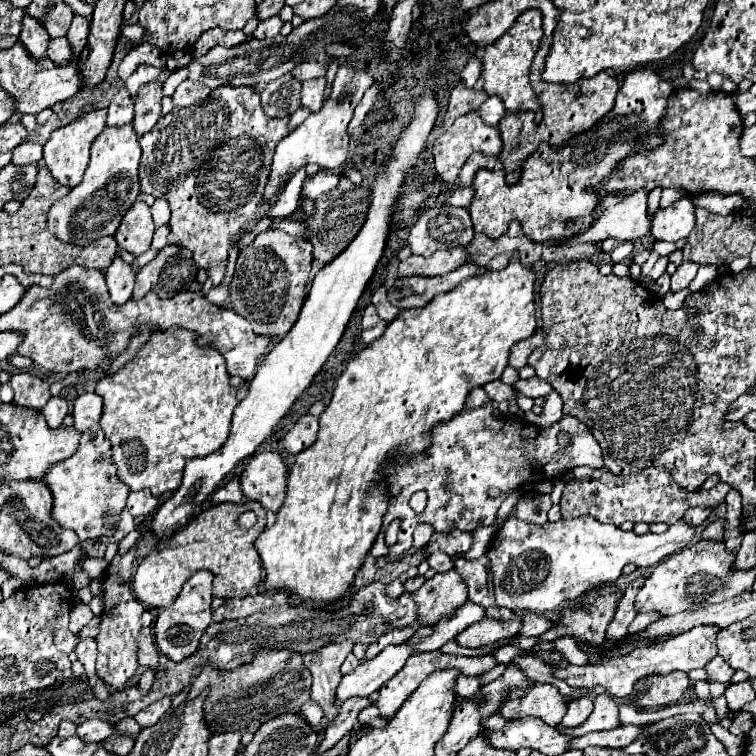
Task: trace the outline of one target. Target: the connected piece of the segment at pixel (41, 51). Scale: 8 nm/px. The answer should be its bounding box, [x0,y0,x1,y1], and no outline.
[19,16,49,58]

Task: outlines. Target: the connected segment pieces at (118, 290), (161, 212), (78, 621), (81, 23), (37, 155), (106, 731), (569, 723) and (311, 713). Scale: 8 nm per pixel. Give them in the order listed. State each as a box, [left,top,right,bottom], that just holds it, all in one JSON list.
[[105,256,135,304],[151,200,169,226],[69,602,93,632],[67,16,89,58],[11,140,43,166],[77,720,113,742],[561,694,593,728],[301,700,323,726]]

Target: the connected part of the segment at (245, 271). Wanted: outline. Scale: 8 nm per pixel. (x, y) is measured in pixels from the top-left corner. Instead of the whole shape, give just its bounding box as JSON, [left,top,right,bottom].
[229,230,313,338]

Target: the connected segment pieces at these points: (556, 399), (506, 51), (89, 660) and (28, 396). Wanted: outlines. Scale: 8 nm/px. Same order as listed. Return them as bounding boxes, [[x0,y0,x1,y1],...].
[[537,392,563,428],[481,10,543,122],[75,638,97,693],[8,372,49,410]]

